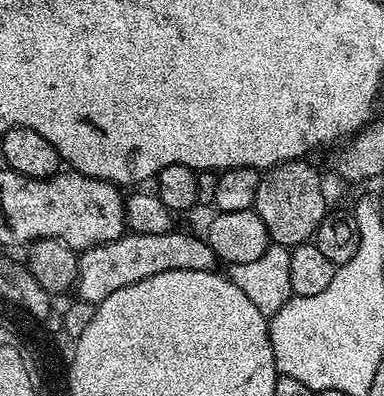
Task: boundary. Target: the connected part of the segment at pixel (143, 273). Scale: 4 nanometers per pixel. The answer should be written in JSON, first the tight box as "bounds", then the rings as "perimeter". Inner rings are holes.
{"bounds":[75,228,218,304],"perimeter":[[[180,228],[158,236],[146,236],[125,232],[120,238],[109,243],[98,244],[79,255],[80,271],[76,277],[75,289],[91,304],[106,300],[106,296],[114,296],[118,288],[126,288],[130,284],[138,284],[138,280],[146,280],[150,276],[158,276],[158,272],[171,270],[211,270],[215,271],[218,259],[203,237],[196,234],[183,234]]]}

